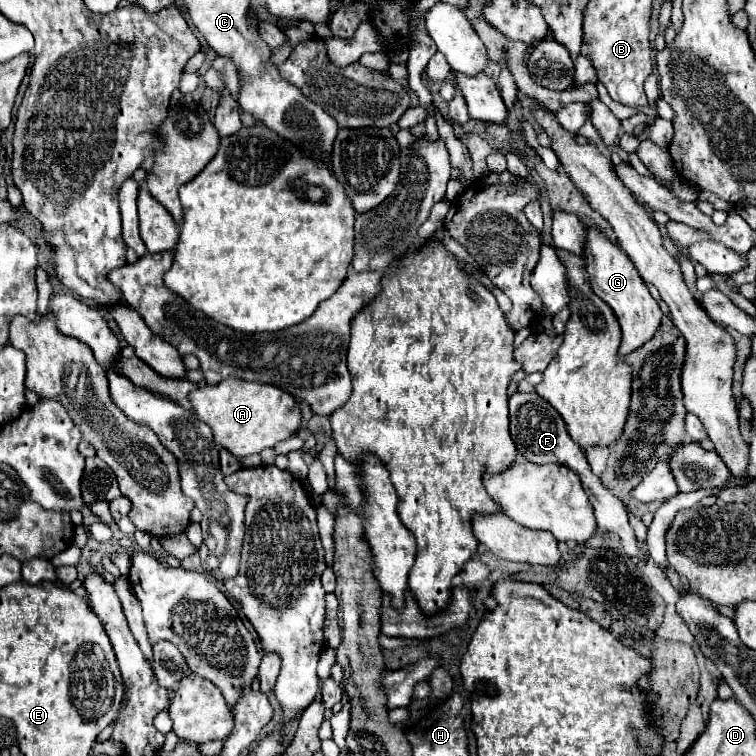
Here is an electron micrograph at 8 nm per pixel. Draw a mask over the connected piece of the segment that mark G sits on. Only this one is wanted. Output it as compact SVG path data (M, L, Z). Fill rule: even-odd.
M596 227L588 229L588 239L586 239L586 249L584 249L584 257L586 257L586 271L588 271L588 281L592 285L592 291L602 297L612 311L618 317L618 323L622 327L622 345L620 345L620 357L628 357L632 351L636 351L638 347L642 347L642 343L646 343L650 337L654 337L654 333L660 327L662 321L662 311L656 303L656 299L648 293L646 283L640 279L634 263L628 259L628 255L616 247L614 243L610 243L604 233Z

